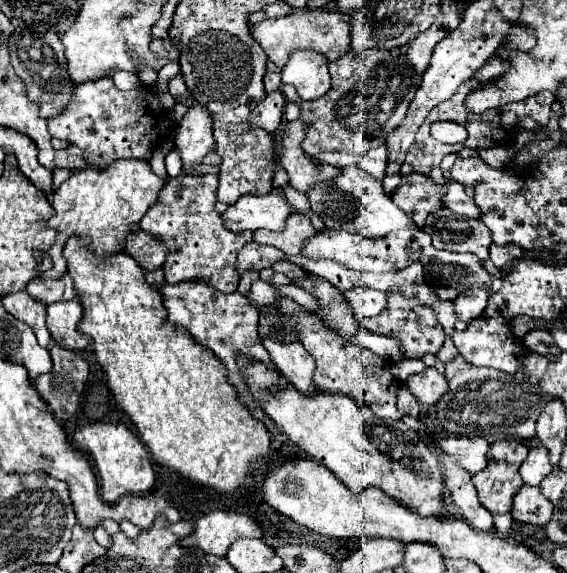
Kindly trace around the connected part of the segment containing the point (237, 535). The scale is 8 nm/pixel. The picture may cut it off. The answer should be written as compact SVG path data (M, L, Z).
M213 511L197 519L193 533L183 537L179 545L199 547L209 555L225 557L231 543L243 537L261 537L261 529L253 519L233 511Z

